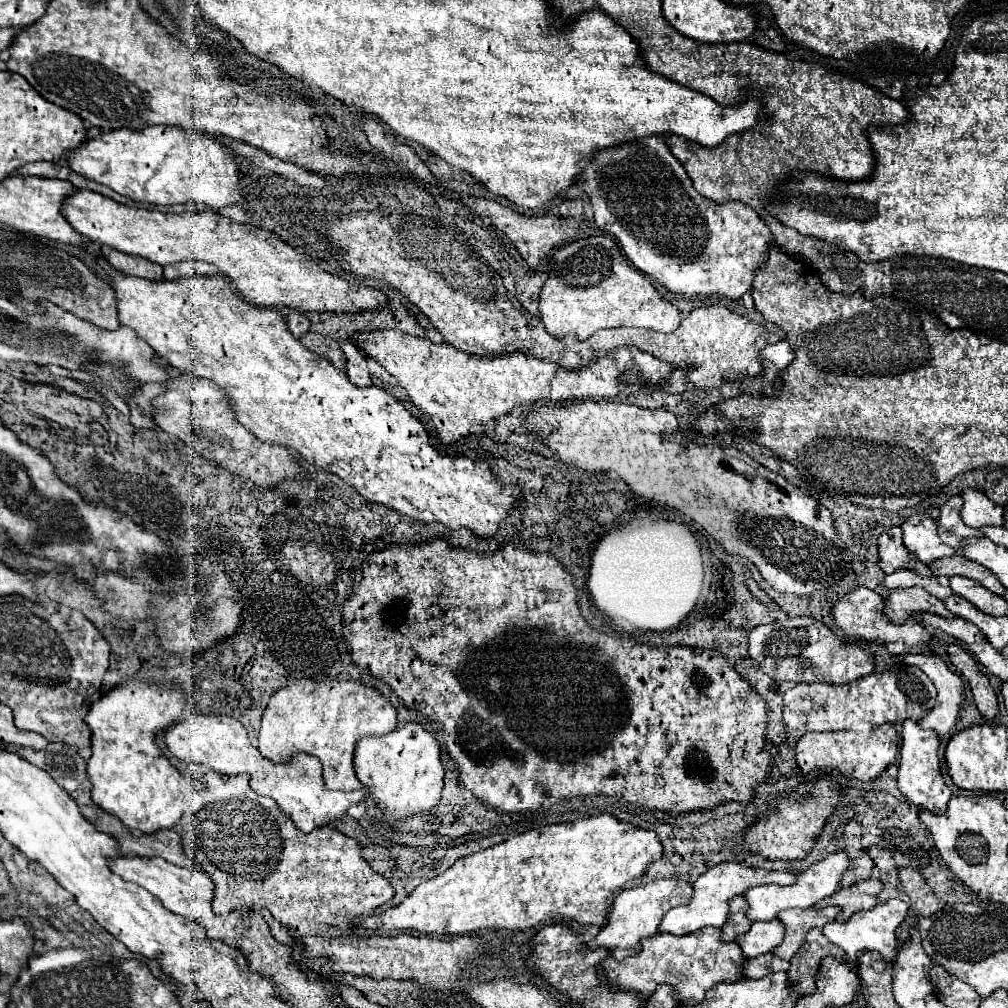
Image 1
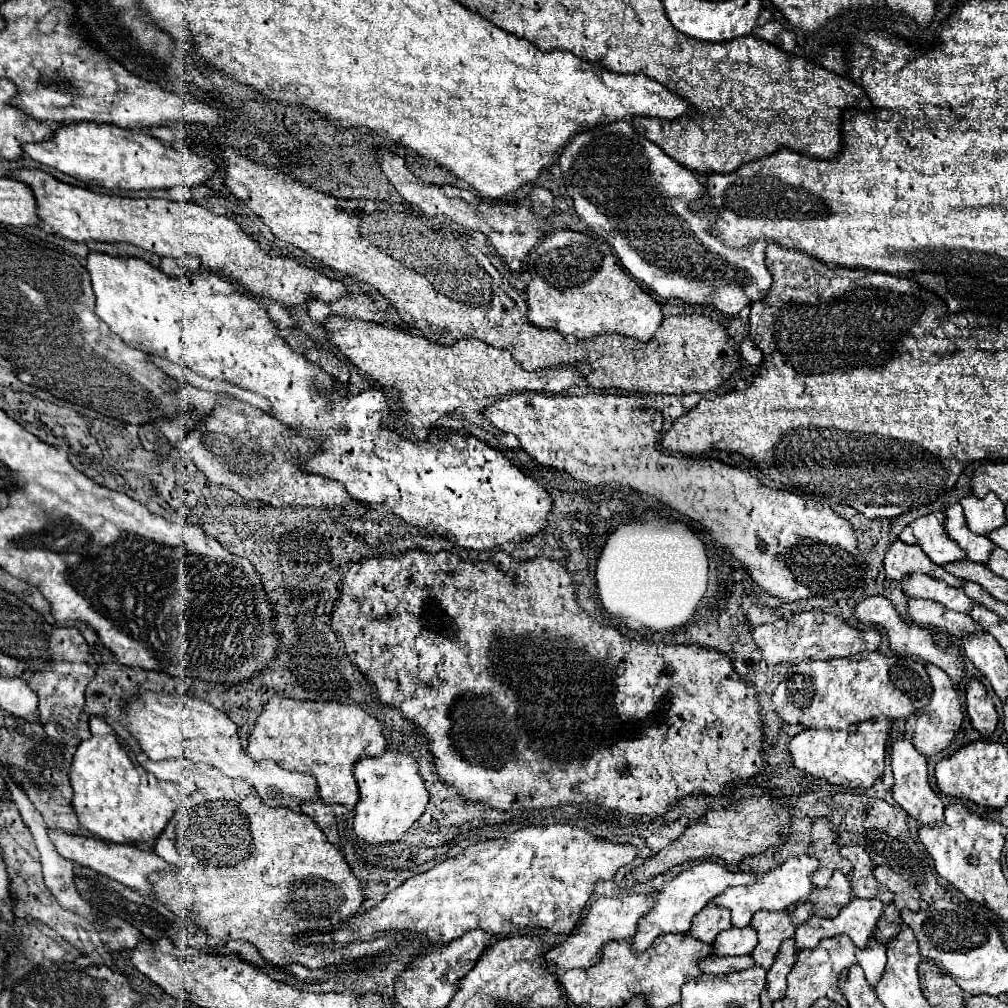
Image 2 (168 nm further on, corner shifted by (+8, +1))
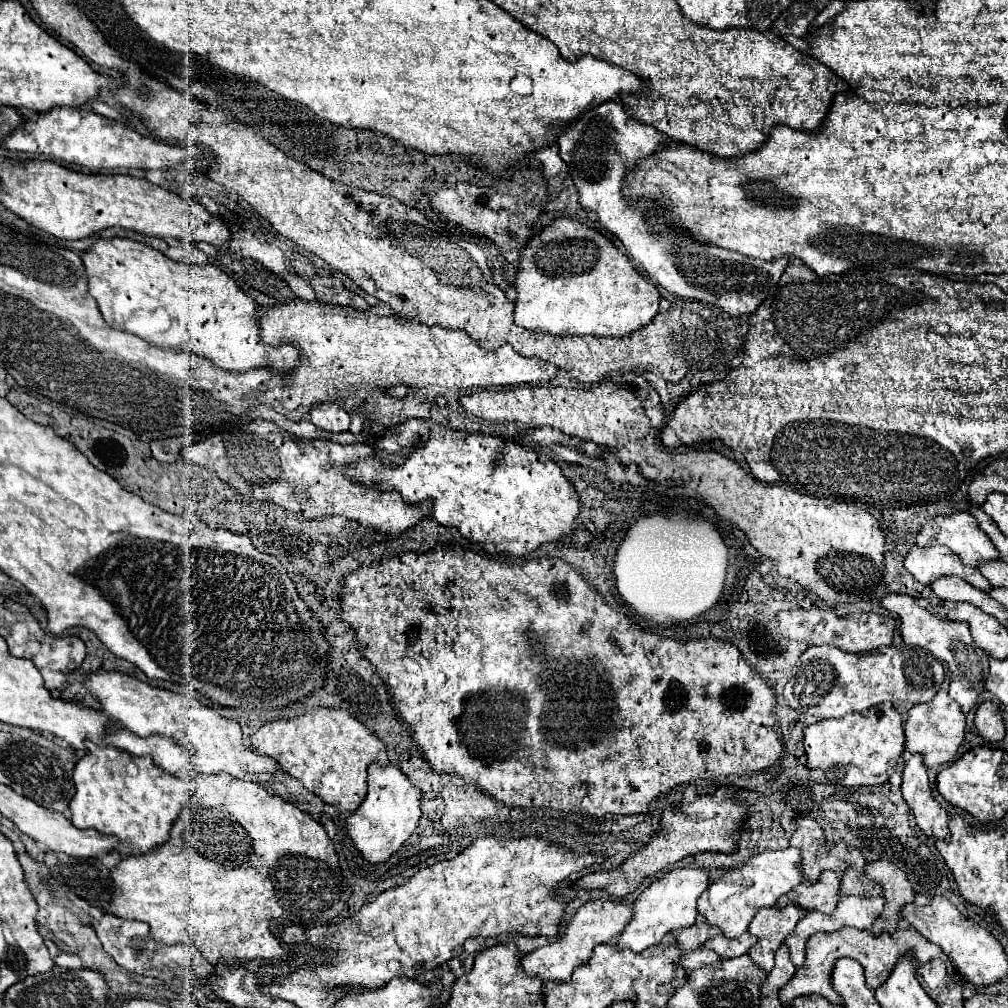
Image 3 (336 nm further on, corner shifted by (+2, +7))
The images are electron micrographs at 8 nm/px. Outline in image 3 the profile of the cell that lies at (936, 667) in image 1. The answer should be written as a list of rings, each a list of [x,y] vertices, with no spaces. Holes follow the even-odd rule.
[[[948,682],[946,688],[938,690],[938,694],[926,704],[914,704],[908,712],[908,720],[904,724],[906,732],[906,750],[912,754],[922,754],[926,768],[938,768],[942,764],[950,764],[964,740],[964,714],[960,706],[948,696]]]

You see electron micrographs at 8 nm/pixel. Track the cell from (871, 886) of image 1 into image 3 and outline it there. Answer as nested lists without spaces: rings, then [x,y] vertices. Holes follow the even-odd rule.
[[[826,870],[820,874],[816,884],[802,882],[798,888],[792,888],[786,896],[782,896],[776,904],[776,908],[788,906],[788,902],[804,908],[804,910],[818,910],[824,914],[832,914],[838,904],[838,890],[840,890],[840,878],[836,872]]]

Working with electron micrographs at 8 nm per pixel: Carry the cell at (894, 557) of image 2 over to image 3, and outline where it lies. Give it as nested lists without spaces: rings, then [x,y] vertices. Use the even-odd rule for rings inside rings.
[[[914,546],[904,560],[904,566],[922,584],[932,584],[934,580],[944,576],[958,576],[984,592],[988,592],[992,586],[978,572],[978,568],[964,566],[962,560],[958,560],[958,556],[954,556],[954,552],[950,552],[950,548],[946,546],[928,546],[928,548]]]

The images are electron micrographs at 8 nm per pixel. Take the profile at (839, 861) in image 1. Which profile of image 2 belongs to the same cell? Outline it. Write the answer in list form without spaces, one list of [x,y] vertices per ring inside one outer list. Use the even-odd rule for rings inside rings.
[[[806,854],[804,856],[792,856],[782,866],[778,866],[778,868],[770,870],[768,874],[764,874],[756,884],[728,888],[724,894],[714,898],[714,904],[730,908],[732,910],[732,926],[744,928],[744,926],[750,924],[752,916],[758,910],[788,910],[790,906],[798,904],[800,900],[806,900],[808,894],[814,890],[812,872],[818,870],[818,866],[820,866],[818,858],[812,858],[812,856],[806,856]]]

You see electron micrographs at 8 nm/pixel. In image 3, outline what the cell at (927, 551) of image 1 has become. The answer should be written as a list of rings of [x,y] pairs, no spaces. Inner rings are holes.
[[[954,512],[950,516],[936,516],[934,520],[930,520],[918,532],[918,546],[932,546],[932,544],[948,546],[954,554],[962,558],[966,566],[978,566],[980,562],[998,558],[998,550],[992,546],[992,540],[978,528],[978,522],[970,512]]]

